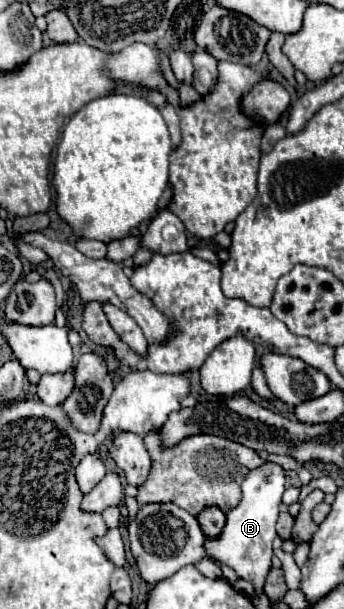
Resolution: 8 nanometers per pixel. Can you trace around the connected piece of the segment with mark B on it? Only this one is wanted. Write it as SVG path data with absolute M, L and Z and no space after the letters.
M266 461L262 467L250 471L242 481L242 501L226 513L226 527L218 539L204 539L204 549L210 561L232 567L240 579L252 581L256 593L262 593L266 575L272 561L272 541L276 537L276 519L282 505L282 493L286 483L286 471Z

